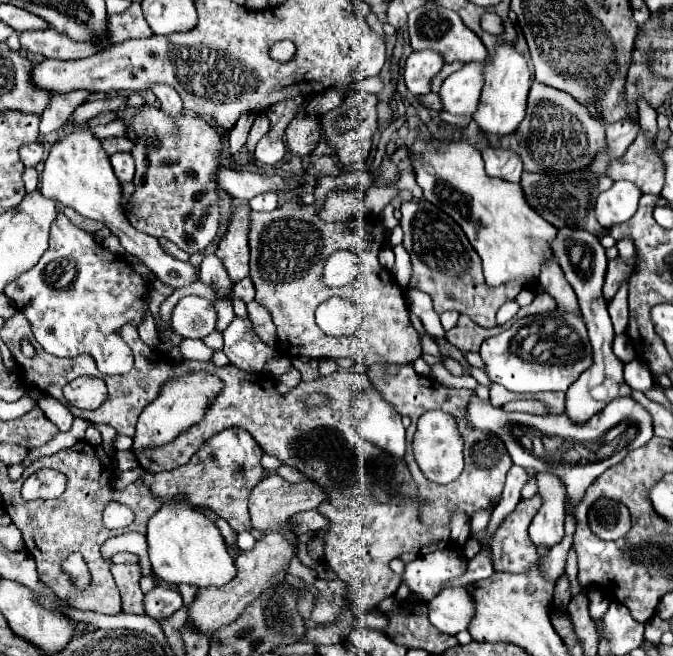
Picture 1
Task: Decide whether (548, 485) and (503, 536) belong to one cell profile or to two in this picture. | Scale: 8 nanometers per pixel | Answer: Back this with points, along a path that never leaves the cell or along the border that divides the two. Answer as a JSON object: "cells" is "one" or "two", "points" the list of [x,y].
{"cells":"two","points":[[538,493],[542,496],[542,506],[528,529],[528,537],[531,538],[531,542],[533,542],[538,550]]}

